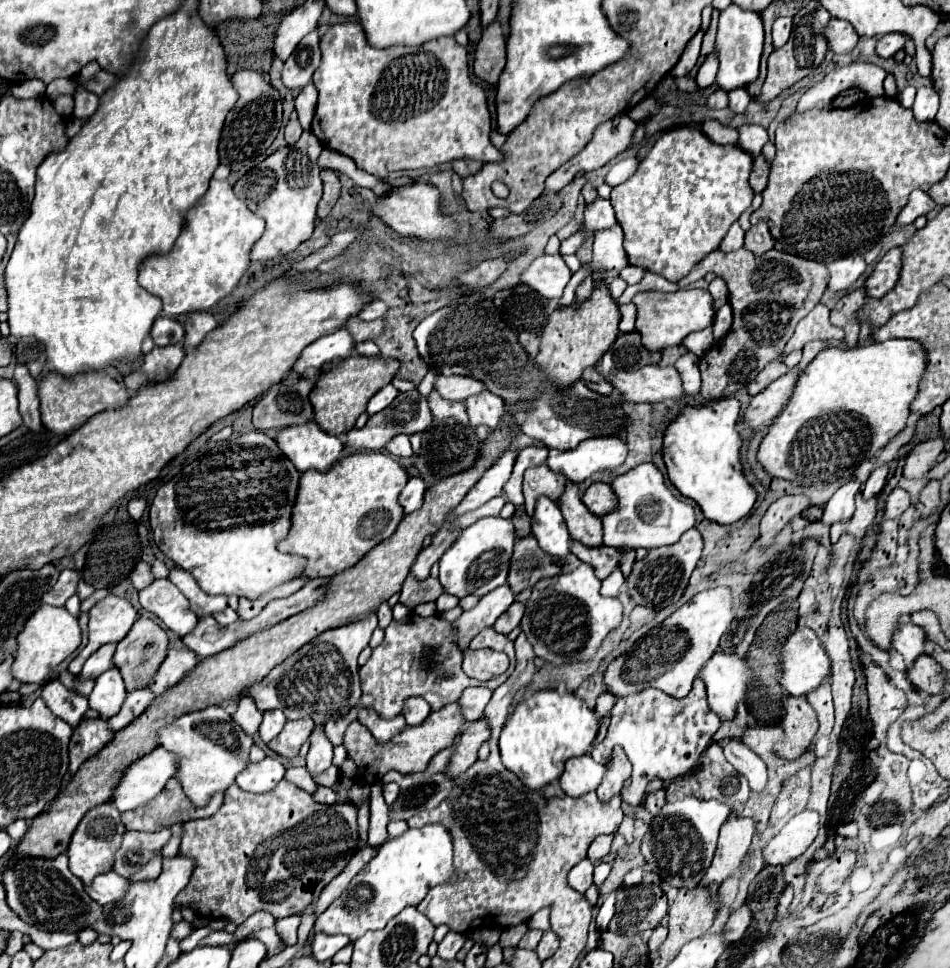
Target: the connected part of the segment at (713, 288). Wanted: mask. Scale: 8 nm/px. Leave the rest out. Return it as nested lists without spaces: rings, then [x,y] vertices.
[[[719,276],[713,278],[713,282],[709,284],[709,292],[711,292],[713,300],[715,300],[715,308],[721,308],[723,304],[727,304],[727,286]]]

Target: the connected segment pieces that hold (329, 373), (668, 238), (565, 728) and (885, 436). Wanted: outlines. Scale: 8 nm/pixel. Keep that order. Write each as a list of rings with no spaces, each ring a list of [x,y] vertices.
[[[351,356],[351,358],[345,358],[345,362],[333,364],[321,374],[315,388],[311,390],[315,422],[333,436],[349,432],[355,426],[355,420],[359,418],[359,414],[365,412],[369,398],[377,394],[381,386],[387,386],[397,374],[397,370],[399,370],[399,362],[395,358],[383,358],[383,356],[375,356],[375,358]]]
[[[675,128],[665,132],[651,152],[639,162],[637,172],[621,186],[611,190],[611,206],[617,222],[625,232],[625,252],[633,266],[665,276],[669,282],[679,282],[691,268],[709,252],[719,248],[729,226],[751,206],[753,190],[747,184],[753,158],[739,146],[713,144],[697,128]]]
[[[543,690],[519,702],[503,726],[499,748],[507,770],[511,770],[529,790],[541,792],[553,780],[559,780],[565,762],[589,752],[599,730],[599,720],[593,710],[575,694],[559,694]]]
[[[891,338],[849,350],[837,346],[821,350],[801,372],[785,410],[769,426],[769,432],[759,446],[757,460],[771,476],[797,482],[799,486],[849,482],[863,460],[873,458],[893,436],[905,428],[905,422],[911,414],[909,406],[917,396],[921,378],[925,376],[925,366],[929,366],[927,350],[911,338]]]

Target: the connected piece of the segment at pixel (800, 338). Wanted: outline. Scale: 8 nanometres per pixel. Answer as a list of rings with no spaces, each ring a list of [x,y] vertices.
[[[817,304],[795,328],[795,334],[791,336],[791,340],[785,346],[785,354],[793,352],[793,350],[801,350],[807,342],[813,340],[829,340],[829,338],[843,338],[843,330],[833,326],[829,322],[829,308],[825,304]]]

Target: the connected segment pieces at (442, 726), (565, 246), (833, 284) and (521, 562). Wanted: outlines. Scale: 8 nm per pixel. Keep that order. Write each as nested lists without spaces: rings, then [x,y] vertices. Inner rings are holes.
[[[453,702],[437,712],[431,712],[423,724],[405,728],[401,734],[397,734],[391,742],[385,742],[385,744],[375,742],[371,732],[365,726],[361,726],[361,722],[353,722],[345,732],[343,744],[347,746],[349,758],[353,758],[361,770],[373,774],[379,780],[389,770],[397,770],[401,774],[423,772],[437,752],[455,744],[455,738],[463,732],[463,726],[465,726],[465,718],[461,718],[461,706],[459,702]]]
[[[579,230],[577,234],[561,242],[561,254],[575,254],[583,246],[583,242],[585,242],[585,234]]]
[[[849,256],[849,258],[841,258],[837,262],[831,262],[827,288],[833,292],[851,288],[857,282],[857,278],[865,272],[865,268],[867,266],[865,266],[865,260],[861,256]]]
[[[533,536],[519,538],[515,544],[515,552],[511,558],[507,584],[515,594],[525,588],[533,588],[539,580],[551,578],[557,574],[567,574],[579,566],[579,558],[569,554],[567,558],[553,558],[545,554]]]

